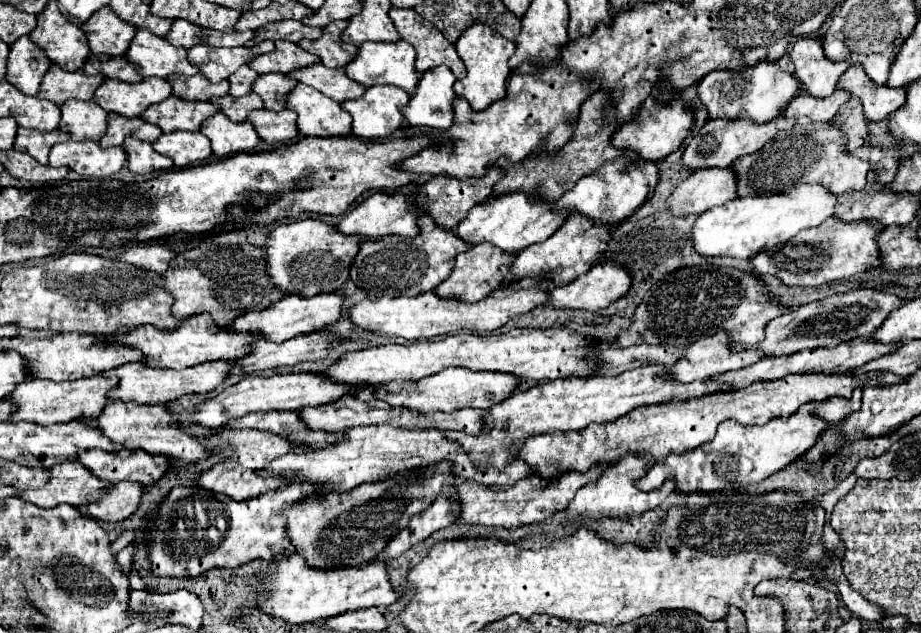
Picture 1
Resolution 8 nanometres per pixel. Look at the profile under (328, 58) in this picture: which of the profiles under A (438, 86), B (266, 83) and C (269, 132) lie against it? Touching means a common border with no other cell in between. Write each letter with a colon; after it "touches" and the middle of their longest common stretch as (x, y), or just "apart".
A: apart
B: apart
C: apart

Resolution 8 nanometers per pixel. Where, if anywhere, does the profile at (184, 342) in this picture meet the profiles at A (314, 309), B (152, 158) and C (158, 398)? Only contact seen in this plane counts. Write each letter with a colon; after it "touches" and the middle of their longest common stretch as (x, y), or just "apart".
A: touches (242, 332)
B: apart
C: touches (186, 366)

